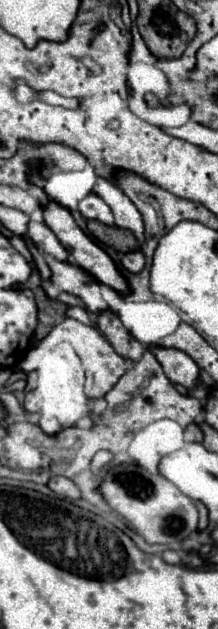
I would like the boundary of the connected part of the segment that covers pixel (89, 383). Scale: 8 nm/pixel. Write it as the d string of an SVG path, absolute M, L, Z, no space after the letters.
M66 318L62 324L58 324L52 334L62 334L62 338L66 338L76 354L80 356L82 364L84 364L84 370L86 370L86 396L88 398L102 398L118 380L120 376L124 376L126 372L126 360L116 354L116 350L108 344L108 340L92 326L86 326L74 318Z

